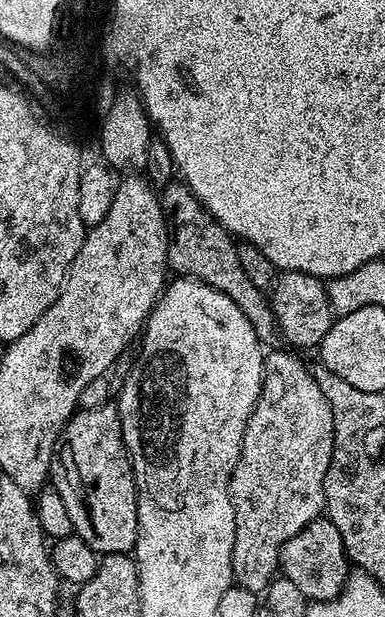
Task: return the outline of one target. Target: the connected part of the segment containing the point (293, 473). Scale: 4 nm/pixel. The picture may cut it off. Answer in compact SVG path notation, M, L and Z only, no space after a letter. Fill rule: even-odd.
M289 352L265 354L262 362L262 390L254 405L254 412L246 422L246 433L242 436L242 456L232 466L231 473L234 474L228 477L230 502L234 504L234 546L230 552L233 580L259 595L265 594L276 576L276 545L274 549L270 542L274 532L289 521L295 527L305 527L323 516L326 508L326 472L334 449L334 420L328 399L324 399L324 391L320 391L311 366L306 366L298 358L301 356L297 352Z

